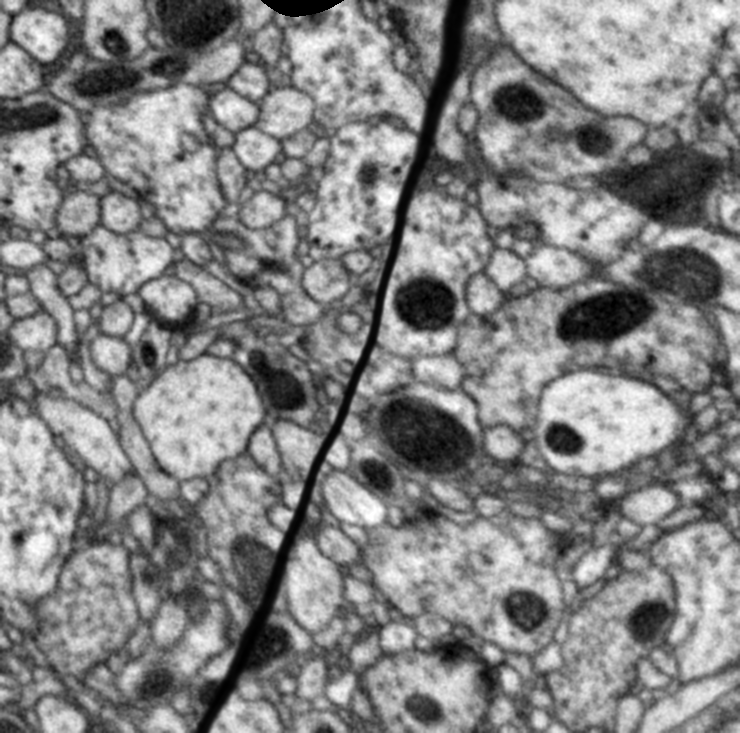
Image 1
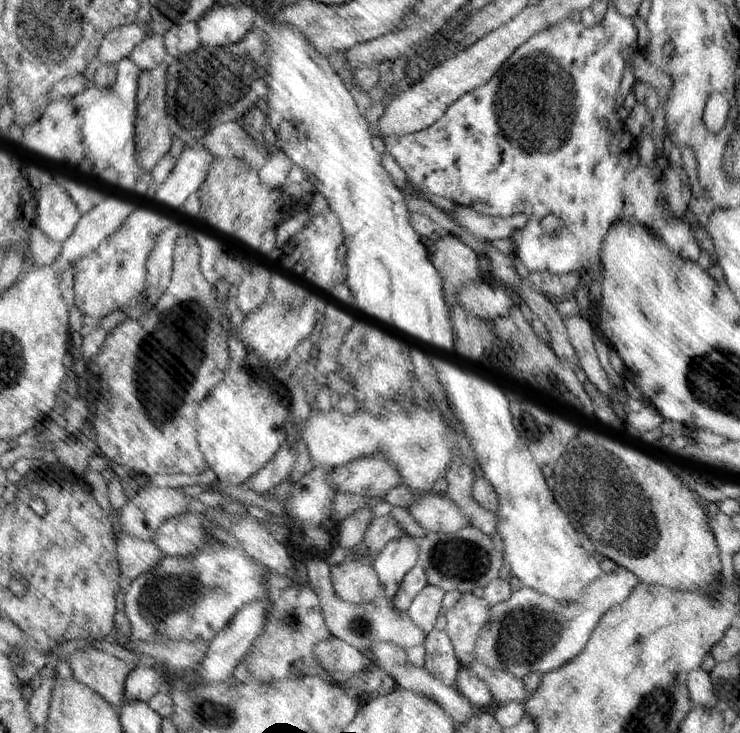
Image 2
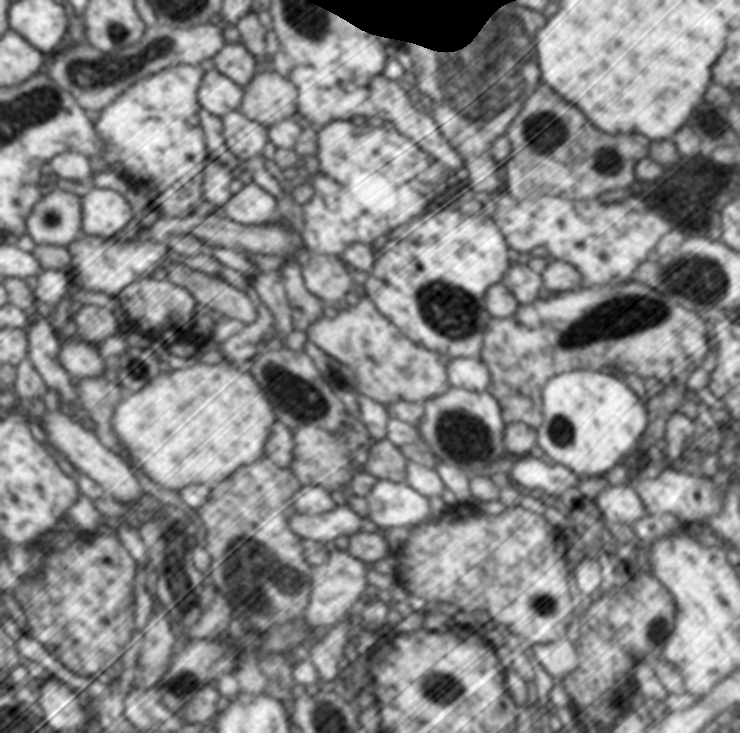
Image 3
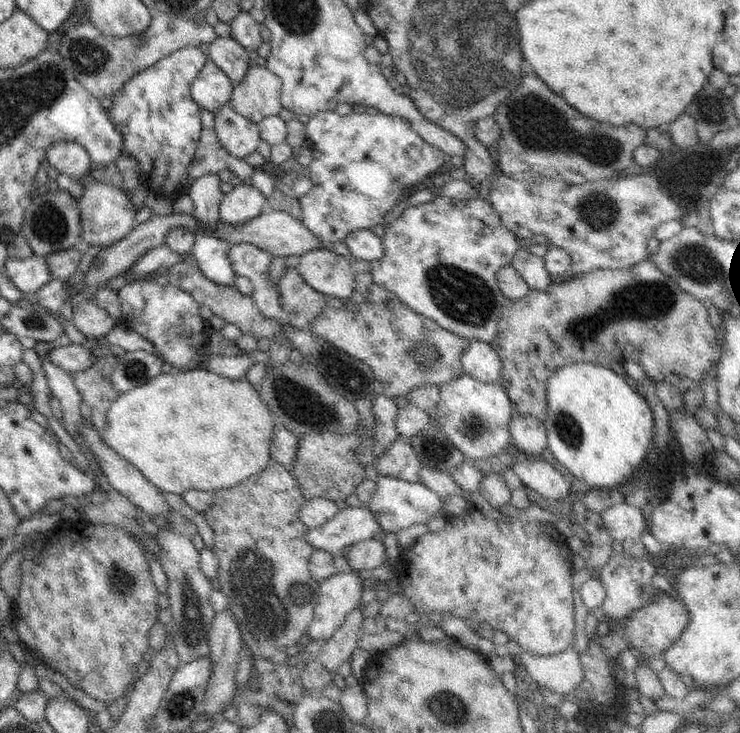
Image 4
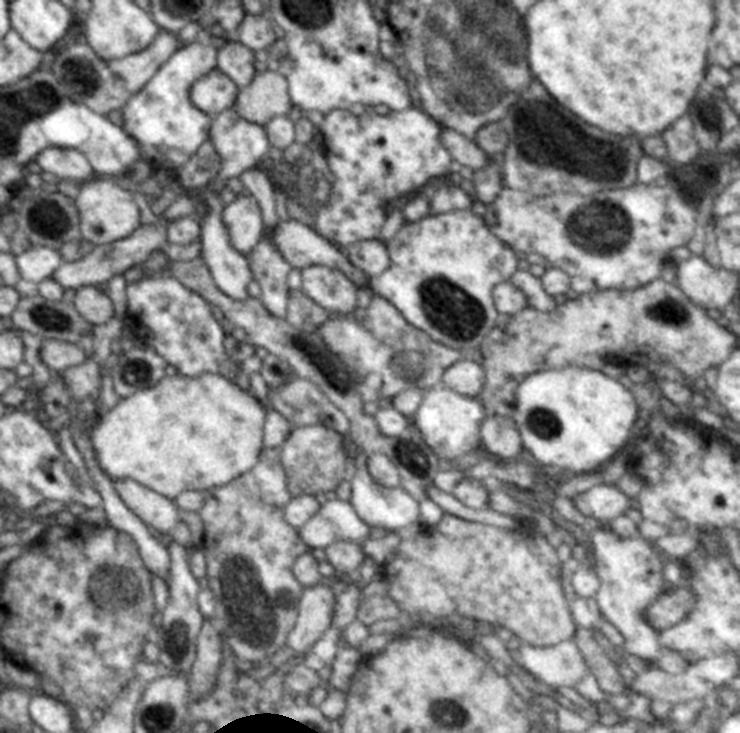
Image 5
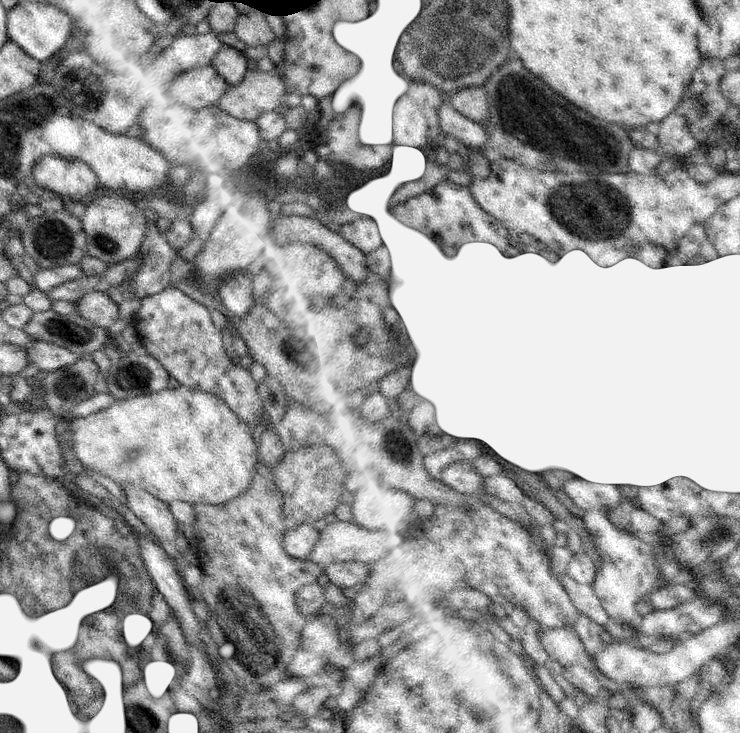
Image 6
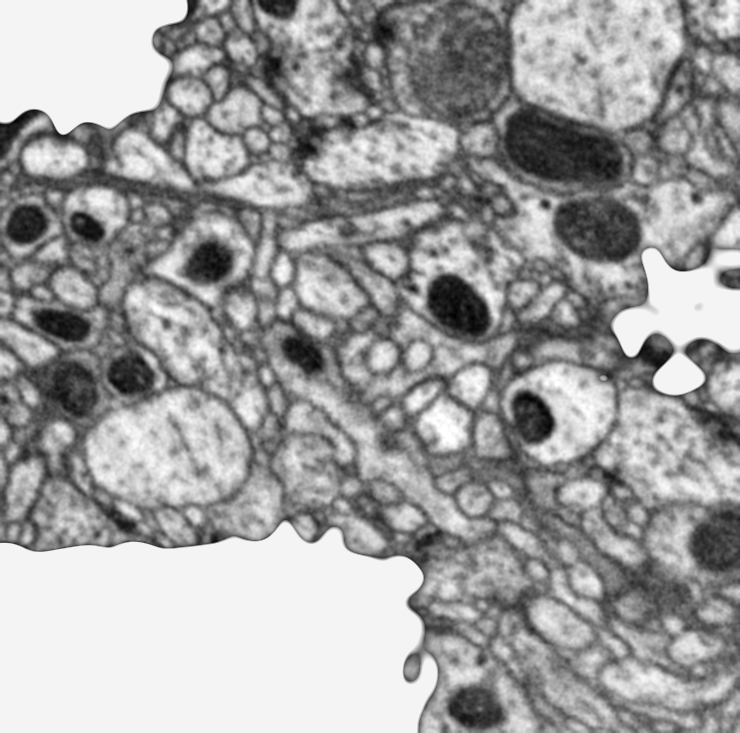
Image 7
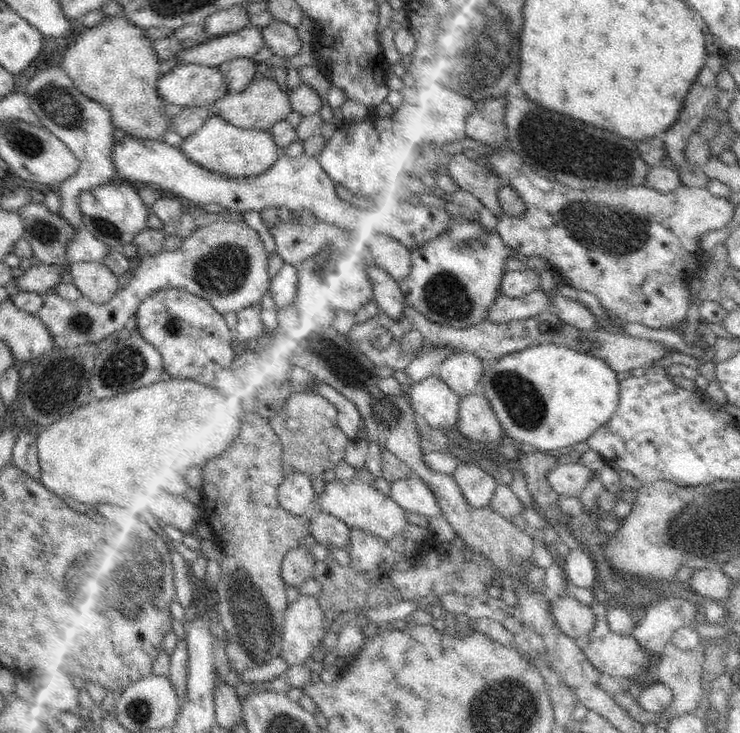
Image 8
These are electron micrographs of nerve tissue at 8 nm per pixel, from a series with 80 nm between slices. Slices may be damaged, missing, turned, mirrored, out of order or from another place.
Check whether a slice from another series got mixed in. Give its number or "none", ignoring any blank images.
2

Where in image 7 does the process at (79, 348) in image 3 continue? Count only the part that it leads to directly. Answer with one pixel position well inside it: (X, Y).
(32, 349)

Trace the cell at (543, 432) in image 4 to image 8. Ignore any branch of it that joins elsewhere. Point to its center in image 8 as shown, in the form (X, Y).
(476, 419)

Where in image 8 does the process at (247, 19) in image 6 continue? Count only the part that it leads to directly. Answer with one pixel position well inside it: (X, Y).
(281, 36)

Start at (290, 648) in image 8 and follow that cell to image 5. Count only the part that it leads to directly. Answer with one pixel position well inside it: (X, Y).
(318, 604)

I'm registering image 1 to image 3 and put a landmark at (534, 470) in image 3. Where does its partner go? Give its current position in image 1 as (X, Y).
(521, 477)

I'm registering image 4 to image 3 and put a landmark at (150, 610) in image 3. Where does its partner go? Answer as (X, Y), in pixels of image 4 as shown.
(158, 616)

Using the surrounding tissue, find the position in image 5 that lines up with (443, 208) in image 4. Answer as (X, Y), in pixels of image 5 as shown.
(446, 219)

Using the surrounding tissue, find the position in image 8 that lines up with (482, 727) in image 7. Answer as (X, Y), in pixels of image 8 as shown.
(507, 728)

